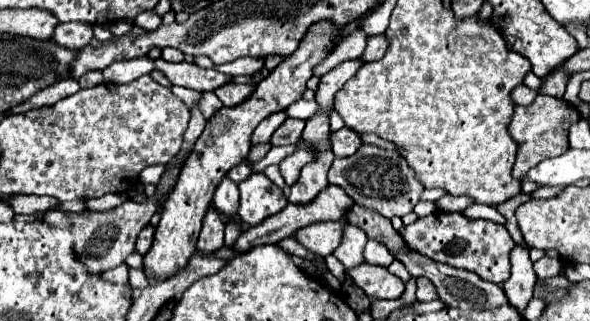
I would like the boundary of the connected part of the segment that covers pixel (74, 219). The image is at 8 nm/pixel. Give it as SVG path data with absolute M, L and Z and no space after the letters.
M192 107L192 117L190 117L190 123L188 123L188 129L184 133L184 145L182 145L182 151L178 153L178 157L166 167L166 173L162 175L158 187L156 187L156 195L150 197L148 201L144 203L136 203L136 201L126 201L122 203L120 207L114 207L110 211L82 211L82 213L68 213L68 211L60 211L60 209L50 209L50 211L44 211L42 213L42 223L46 225L54 225L54 227L60 227L60 229L70 229L72 227L72 235L76 237L76 243L74 243L74 255L80 263L86 265L88 273L94 273L94 275L100 275L104 273L106 269L114 269L118 265L122 265L126 261L126 257L134 251L134 245L136 245L136 239L138 239L138 233L142 227L146 227L152 219L152 215L158 211L158 197L162 197L164 193L172 191L172 187L176 185L176 177L178 177L178 161L194 147L196 139L200 137L200 133L204 131L204 125L206 125L206 119L202 117L202 113Z

